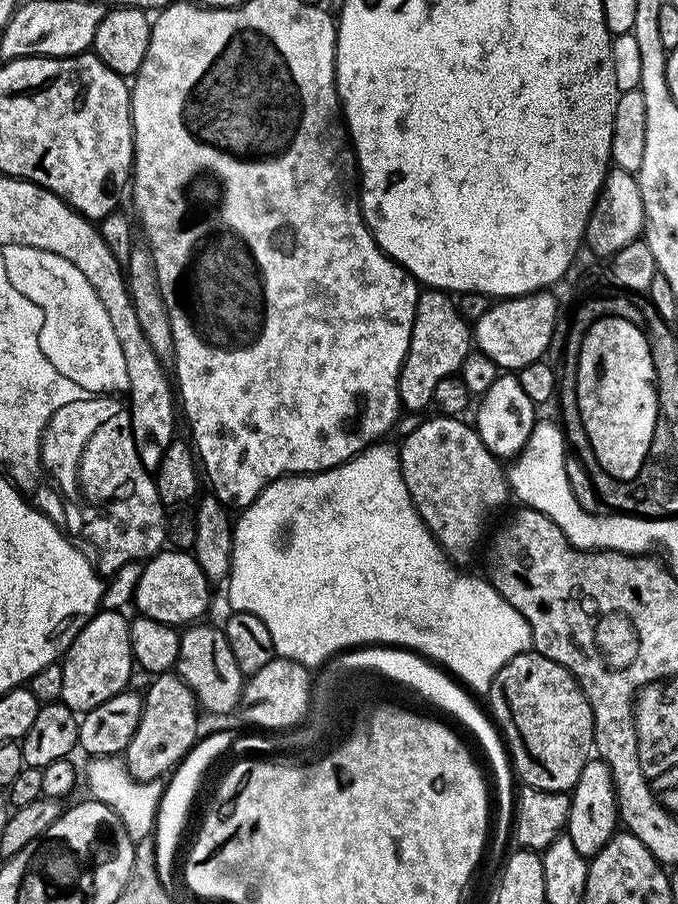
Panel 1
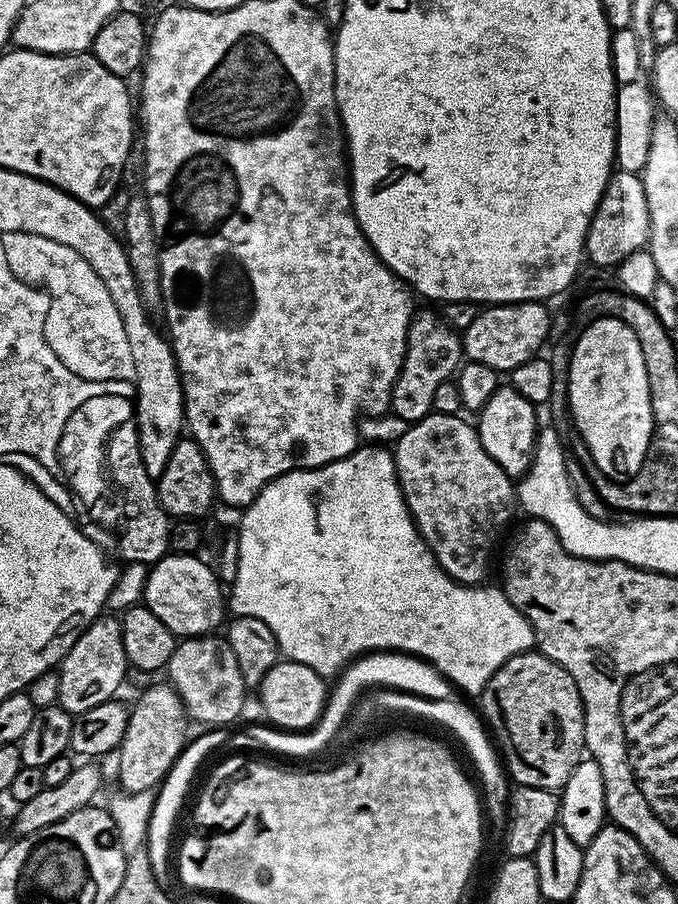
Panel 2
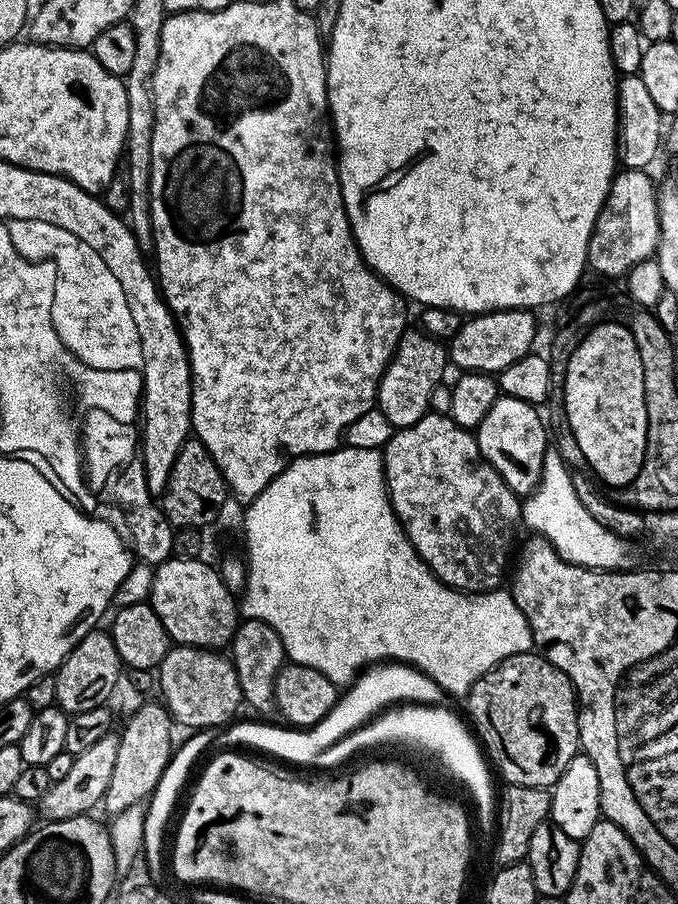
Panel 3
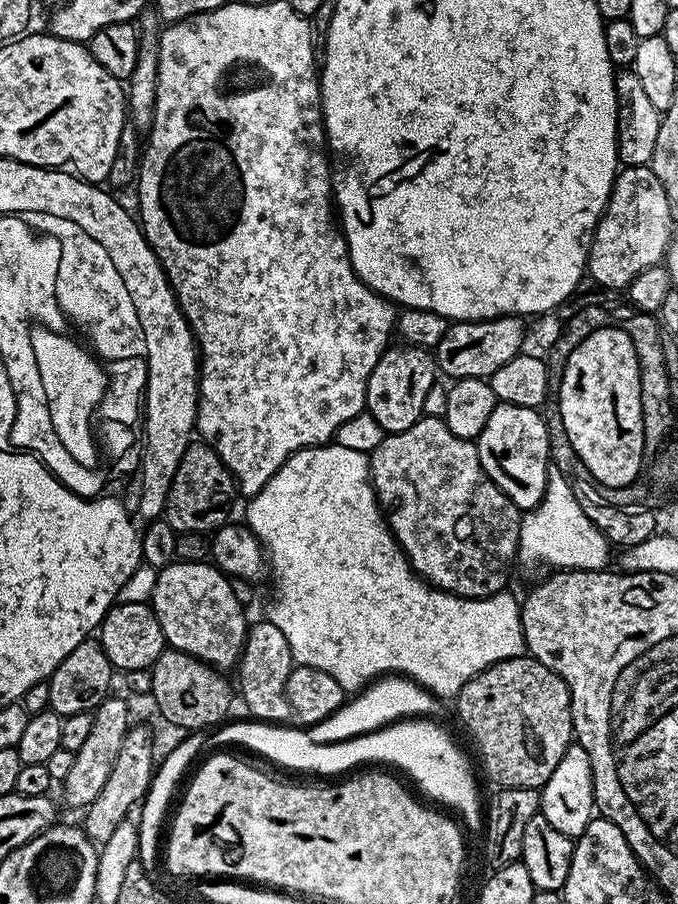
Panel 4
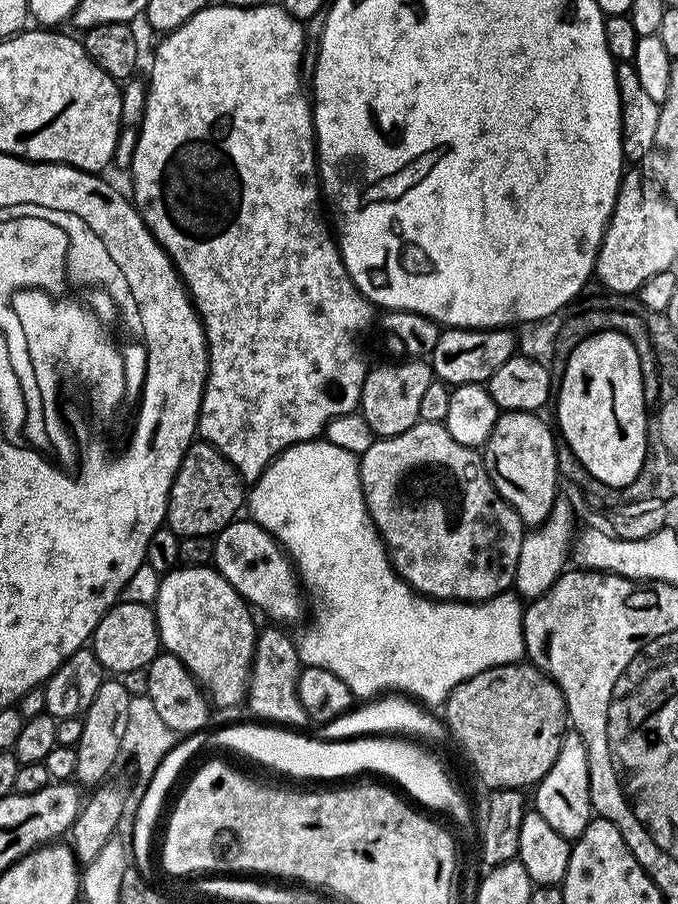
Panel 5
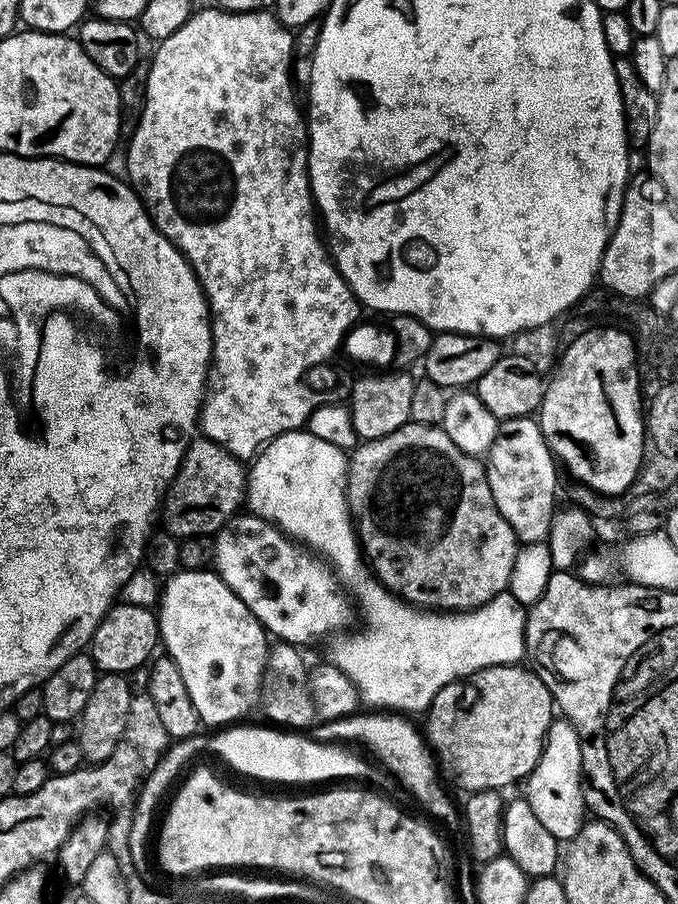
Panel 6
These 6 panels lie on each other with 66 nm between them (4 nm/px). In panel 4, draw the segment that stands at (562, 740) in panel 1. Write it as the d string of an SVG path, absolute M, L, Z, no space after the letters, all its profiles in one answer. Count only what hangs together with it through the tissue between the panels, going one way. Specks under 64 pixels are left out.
M521 654L508 660L500 660L470 678L460 687L454 698L456 712L470 735L480 747L484 768L500 788L538 788L554 774L554 766L562 762L566 750L574 742L572 730L572 695L566 682L554 670L542 666L533 656Z

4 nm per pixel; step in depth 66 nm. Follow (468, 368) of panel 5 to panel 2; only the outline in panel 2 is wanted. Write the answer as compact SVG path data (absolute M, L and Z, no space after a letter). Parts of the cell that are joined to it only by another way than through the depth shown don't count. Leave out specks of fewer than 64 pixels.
M538 300L485 307L462 334L463 355L482 366L490 366L497 374L511 373L514 366L522 366L522 362L531 360L549 339L552 320L548 317L548 307L547 303Z

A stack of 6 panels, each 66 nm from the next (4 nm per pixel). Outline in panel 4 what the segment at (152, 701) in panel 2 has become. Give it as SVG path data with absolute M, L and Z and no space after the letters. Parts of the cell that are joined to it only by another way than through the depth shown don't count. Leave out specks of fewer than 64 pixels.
M129 727L126 738L122 742L122 750L118 750L118 758L114 762L114 770L110 770L110 778L106 778L106 786L102 786L98 798L90 802L83 813L84 821L82 827L84 833L92 839L92 843L102 846L110 842L110 837L114 835L114 830L118 830L118 822L129 819L132 807L143 801L148 794L148 788L152 785L154 775L153 737L148 737L148 732L144 728Z

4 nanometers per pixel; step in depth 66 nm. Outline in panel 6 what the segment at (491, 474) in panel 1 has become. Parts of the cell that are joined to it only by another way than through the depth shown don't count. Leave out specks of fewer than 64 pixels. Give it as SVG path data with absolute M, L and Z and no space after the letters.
M409 422L403 424L398 430L394 430L394 434L386 434L386 438L361 443L351 453L348 461L348 500L367 563L376 573L376 577L400 599L418 608L441 612L471 612L473 608L483 608L491 600L503 597L509 591L516 556L521 550L515 530L511 528L510 522L502 516L502 511L498 510L498 506L495 505L488 481L487 467L477 457L458 450L458 446L454 446L454 442L450 442L450 438L444 433L443 427Z

